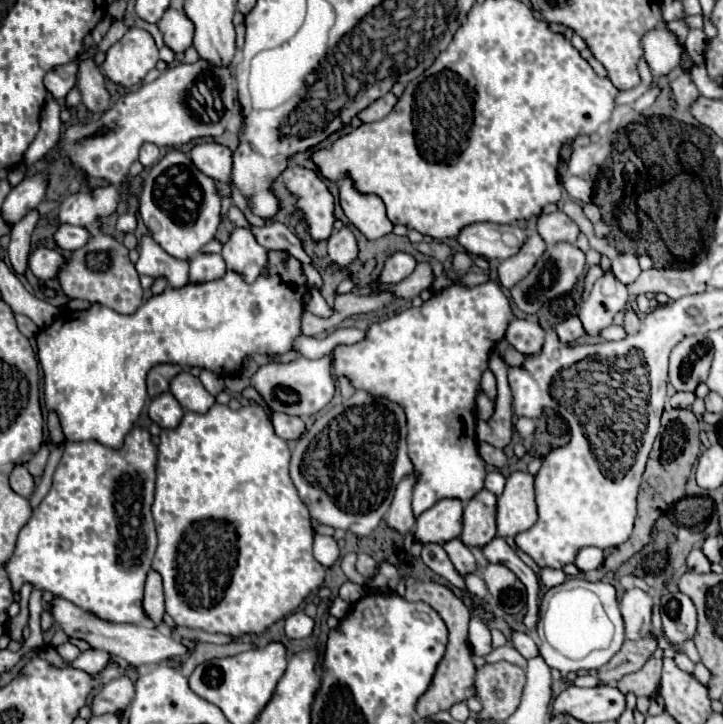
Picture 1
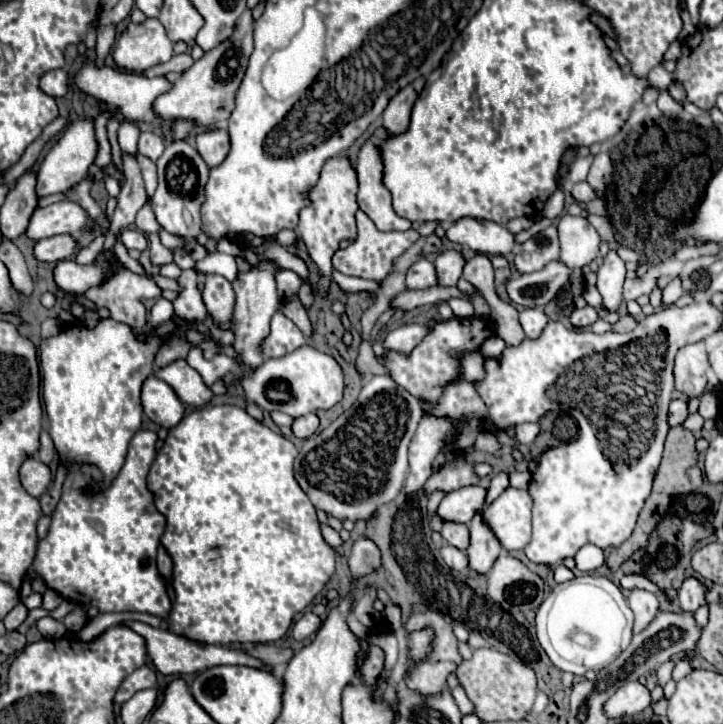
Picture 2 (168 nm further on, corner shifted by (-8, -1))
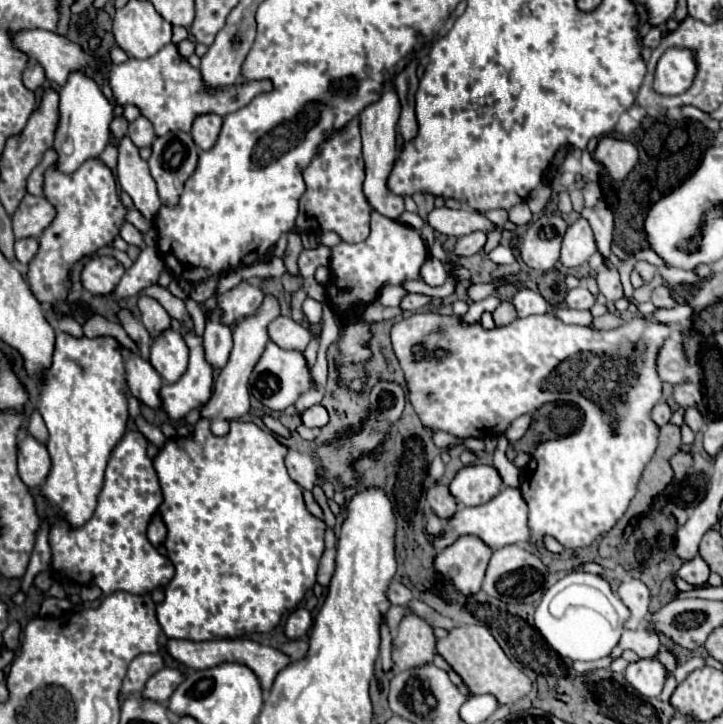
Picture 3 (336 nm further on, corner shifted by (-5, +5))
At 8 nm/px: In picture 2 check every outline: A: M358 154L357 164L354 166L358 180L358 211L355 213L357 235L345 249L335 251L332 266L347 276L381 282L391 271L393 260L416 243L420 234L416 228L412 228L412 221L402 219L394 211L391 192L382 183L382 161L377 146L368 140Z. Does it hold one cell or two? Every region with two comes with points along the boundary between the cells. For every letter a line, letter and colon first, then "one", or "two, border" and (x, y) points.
A: two, border (358, 210), (360, 209), (380, 230), (404, 230), (409, 227), (411, 228)

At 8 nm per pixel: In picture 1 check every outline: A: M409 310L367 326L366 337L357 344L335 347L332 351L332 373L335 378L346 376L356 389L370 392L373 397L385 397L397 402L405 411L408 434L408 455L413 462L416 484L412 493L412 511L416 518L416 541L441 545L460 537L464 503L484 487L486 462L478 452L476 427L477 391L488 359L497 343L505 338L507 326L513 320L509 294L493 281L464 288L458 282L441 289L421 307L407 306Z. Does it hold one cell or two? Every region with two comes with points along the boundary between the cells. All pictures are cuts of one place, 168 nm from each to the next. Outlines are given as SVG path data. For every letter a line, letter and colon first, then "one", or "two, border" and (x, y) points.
A: two, border (463, 503), (457, 497), (443, 497), (425, 509), (416, 518)

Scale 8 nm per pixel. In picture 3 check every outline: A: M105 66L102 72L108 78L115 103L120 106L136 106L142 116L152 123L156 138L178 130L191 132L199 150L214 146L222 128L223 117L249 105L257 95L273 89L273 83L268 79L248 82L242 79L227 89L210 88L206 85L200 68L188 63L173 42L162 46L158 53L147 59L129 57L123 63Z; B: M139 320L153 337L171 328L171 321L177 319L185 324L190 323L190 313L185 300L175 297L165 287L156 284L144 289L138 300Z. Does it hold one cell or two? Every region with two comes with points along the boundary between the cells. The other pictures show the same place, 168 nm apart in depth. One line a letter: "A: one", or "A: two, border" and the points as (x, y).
A: two, border (222, 117), (214, 112), (200, 114), (191, 123), (191, 131)
B: two, border (143, 294), (145, 293), (155, 298), (173, 318)

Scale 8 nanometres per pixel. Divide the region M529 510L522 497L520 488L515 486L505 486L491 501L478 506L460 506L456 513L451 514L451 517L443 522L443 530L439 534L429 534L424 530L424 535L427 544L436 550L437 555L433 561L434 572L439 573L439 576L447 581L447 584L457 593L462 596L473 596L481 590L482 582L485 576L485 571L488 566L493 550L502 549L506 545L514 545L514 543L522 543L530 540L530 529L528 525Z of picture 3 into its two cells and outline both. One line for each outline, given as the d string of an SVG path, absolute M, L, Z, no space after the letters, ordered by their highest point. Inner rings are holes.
M505 486L491 501L478 506L460 506L456 513L443 522L443 530L439 534L429 534L424 530L427 544L431 545L436 552L450 548L457 539L463 536L476 536L484 541L490 549L498 550L506 545L522 543L530 540L530 529L528 525L529 510L522 497L520 488L515 486Z
M463 536L450 548L437 552L434 572L462 596L473 596L481 590L493 549L476 536Z

